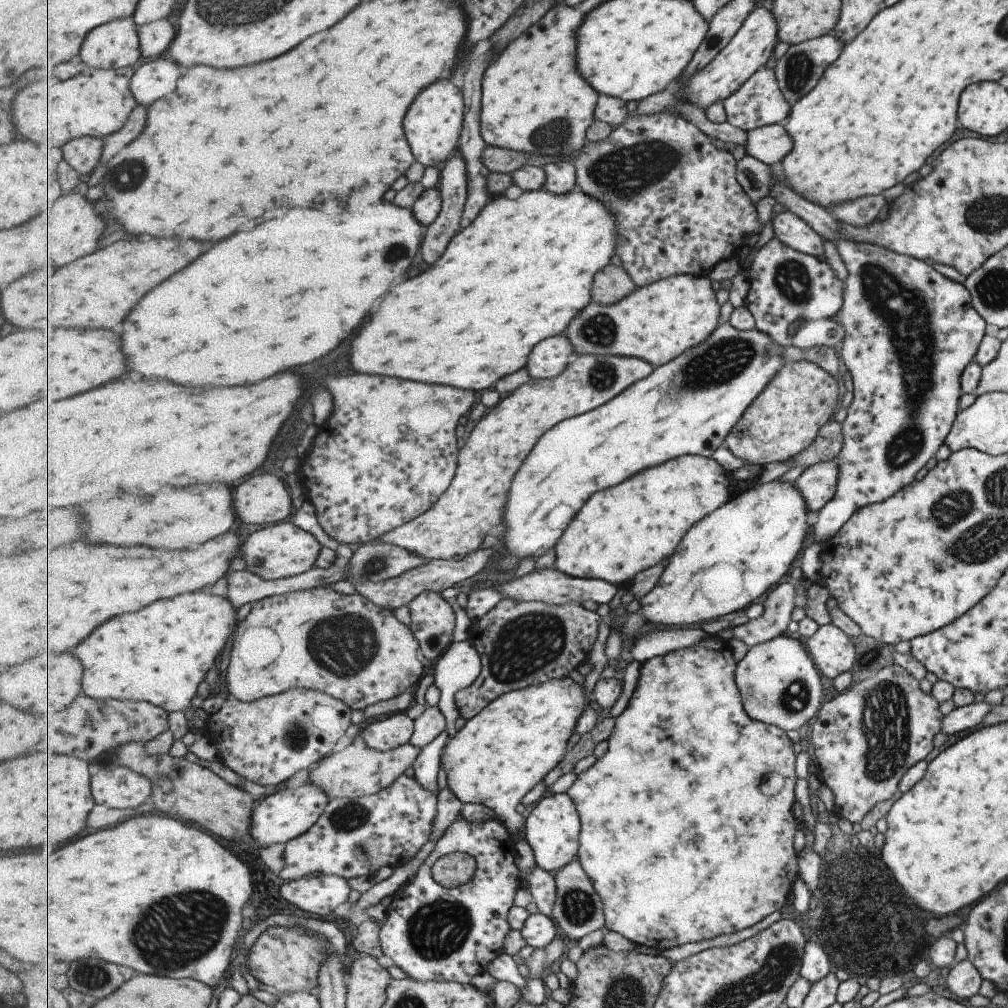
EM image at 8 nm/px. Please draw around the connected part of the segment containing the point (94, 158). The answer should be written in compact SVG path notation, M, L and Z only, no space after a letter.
M82 137L70 141L61 148L65 152L66 169L73 183L89 176L99 166L104 152L104 139Z

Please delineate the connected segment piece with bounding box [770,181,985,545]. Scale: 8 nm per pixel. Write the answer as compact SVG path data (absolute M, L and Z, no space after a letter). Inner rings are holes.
M781 181L772 186L770 196L805 220L805 224L823 240L835 244L847 274L844 279L844 304L837 314L845 337L837 354L853 381L853 400L846 408L845 420L840 424L842 442L840 452L834 459L839 468L836 493L832 501L815 514L813 537L815 543L821 545L839 530L854 511L882 502L914 482L917 471L942 446L958 412L957 403L962 394L960 375L965 366L974 360L979 342L984 336L985 322L971 307L969 292L962 284L935 272L928 262L868 243L841 239L840 230L843 228L829 210L808 202Z

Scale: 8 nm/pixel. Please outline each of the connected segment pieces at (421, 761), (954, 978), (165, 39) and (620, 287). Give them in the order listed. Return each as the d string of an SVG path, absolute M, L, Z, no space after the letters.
M446 729L428 746L420 749L420 757L415 758L415 762L411 764L413 778L415 778L423 788L438 793L437 776L439 776L439 772L441 772L444 748L450 742L451 738L453 738L453 736Z
M967 960L958 961L949 970L949 974L945 980L947 989L955 994L957 998L962 998L963 1000L977 995L982 981L973 964Z
M163 19L157 22L150 22L139 25L140 48L143 60L155 59L155 56L163 54L171 47L175 39L175 28L169 20Z
M608 265L595 276L592 301L613 305L629 297L637 288L632 276L622 266Z

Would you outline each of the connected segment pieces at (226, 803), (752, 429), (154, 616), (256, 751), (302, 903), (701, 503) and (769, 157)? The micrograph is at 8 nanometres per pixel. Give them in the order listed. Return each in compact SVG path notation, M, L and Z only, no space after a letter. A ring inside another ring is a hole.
M132 741L127 745L111 750L108 753L108 762L119 764L121 767L129 768L138 774L144 775L152 782L152 799L157 809L165 814L169 814L171 818L181 819L185 822L193 822L201 828L216 834L228 840L243 842L242 839L248 839L248 844L254 845L255 840L250 834L251 820L253 809L253 796L248 794L241 787L229 784L227 780L223 780L221 776L217 776L215 772L211 772L209 768L195 764L187 758L173 758L171 754L166 753L164 756L152 756L147 753L146 744L143 742Z
M798 361L787 363L769 382L764 392L745 410L741 421L733 428L726 439L727 447L735 457L746 461L747 464L759 465L763 468L773 466L775 463L783 463L797 457L810 445L811 440L823 428L823 424L831 418L831 414L837 408L837 382L815 363Z
M202 590L155 602L137 614L111 618L72 650L72 654L84 664L83 694L98 700L152 703L167 712L180 711L186 719L201 682L209 670L218 665L227 638L233 634L235 638L233 628L239 626L236 611L229 600L213 595L210 590Z
M292 689L245 703L231 694L207 721L207 735L217 749L218 760L237 775L279 787L299 770L313 766L335 753L335 746L351 726L351 709L345 702L314 689Z
M320 875L287 881L281 886L280 894L286 902L305 912L315 916L329 916L335 908L341 910L346 907L351 886L345 878Z
M685 456L671 460L653 470L637 474L621 486L597 492L580 511L556 547L553 567L568 576L600 579L610 584L627 587L645 568L651 568L673 556L685 534L715 510L731 500L731 486L723 466L711 458Z
M781 124L763 126L747 131L746 154L757 158L769 167L779 168L783 161L794 149L794 143L787 130Z

